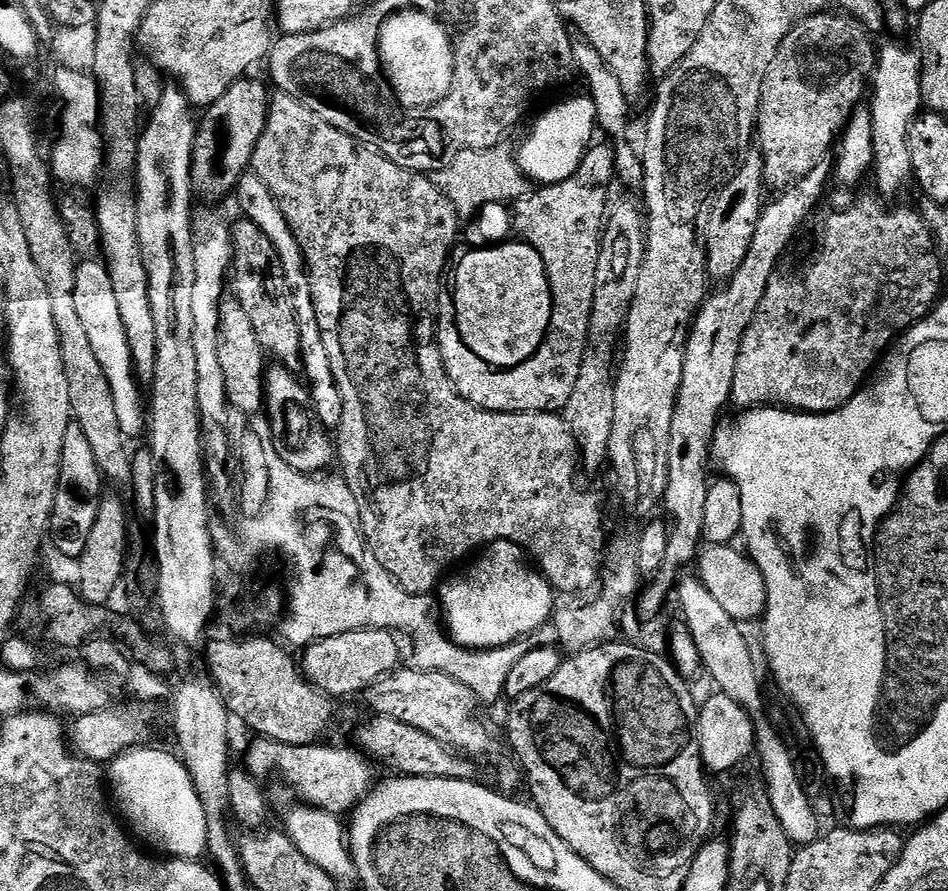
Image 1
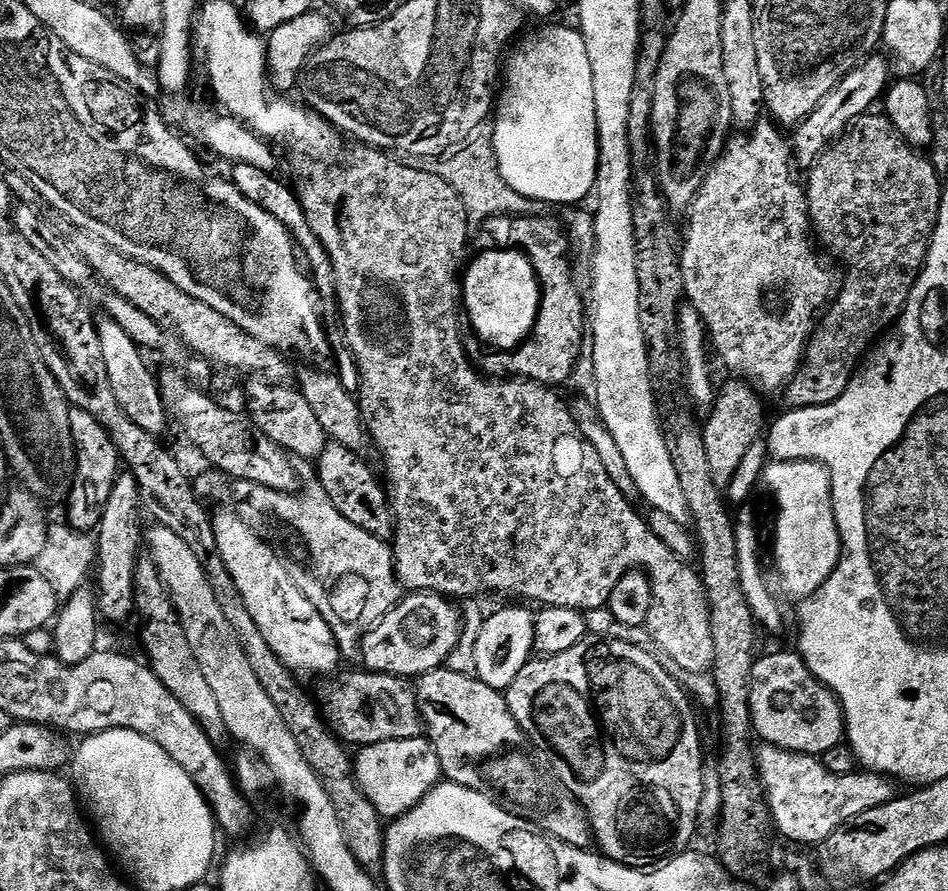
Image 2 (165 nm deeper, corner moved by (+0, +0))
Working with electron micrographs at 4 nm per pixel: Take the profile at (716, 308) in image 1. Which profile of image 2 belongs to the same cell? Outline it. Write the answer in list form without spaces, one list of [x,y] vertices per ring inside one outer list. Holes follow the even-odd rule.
[[[872,54],[861,60],[860,65],[850,74],[843,76],[840,85],[830,94],[826,94],[826,98],[822,98],[820,105],[803,122],[795,125],[794,156],[799,167],[801,164],[804,170],[811,169],[817,158],[831,146],[832,141],[842,136],[858,117],[869,115],[875,109],[872,107],[881,103],[884,93],[890,87],[890,64],[885,57],[884,60],[880,54]]]

